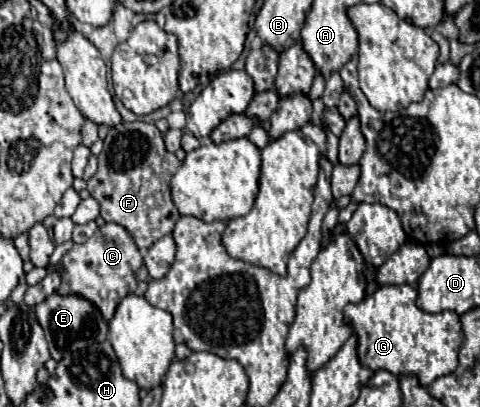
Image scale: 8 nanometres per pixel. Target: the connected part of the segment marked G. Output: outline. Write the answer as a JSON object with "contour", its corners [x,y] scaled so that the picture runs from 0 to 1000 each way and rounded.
{"contour":[[[852,698],[835,703],[794,703],[777,727],[760,732],[748,747],[723,747],[715,762],[715,786],[731,796],[735,821],[744,826],[744,870],[748,889],[785,914],[806,909],[823,924],[865,924],[877,948],[894,948],[915,924],[940,919],[952,904],[952,865],[960,855],[960,791],[948,767],[890,771],[865,752],[869,713]]]}

